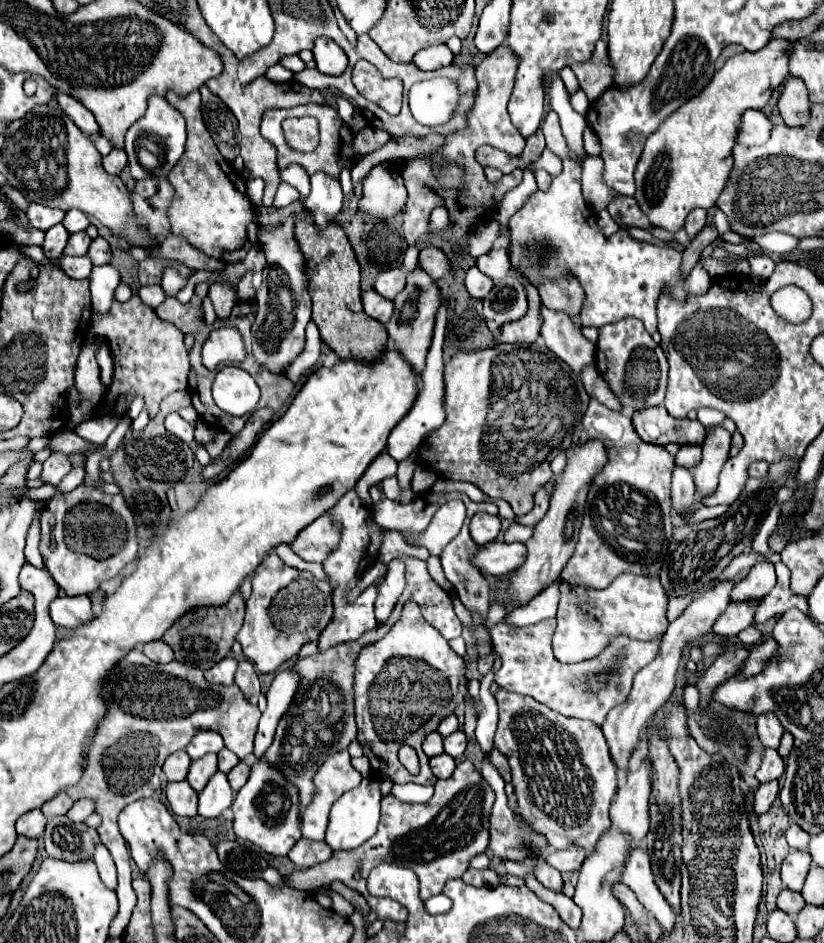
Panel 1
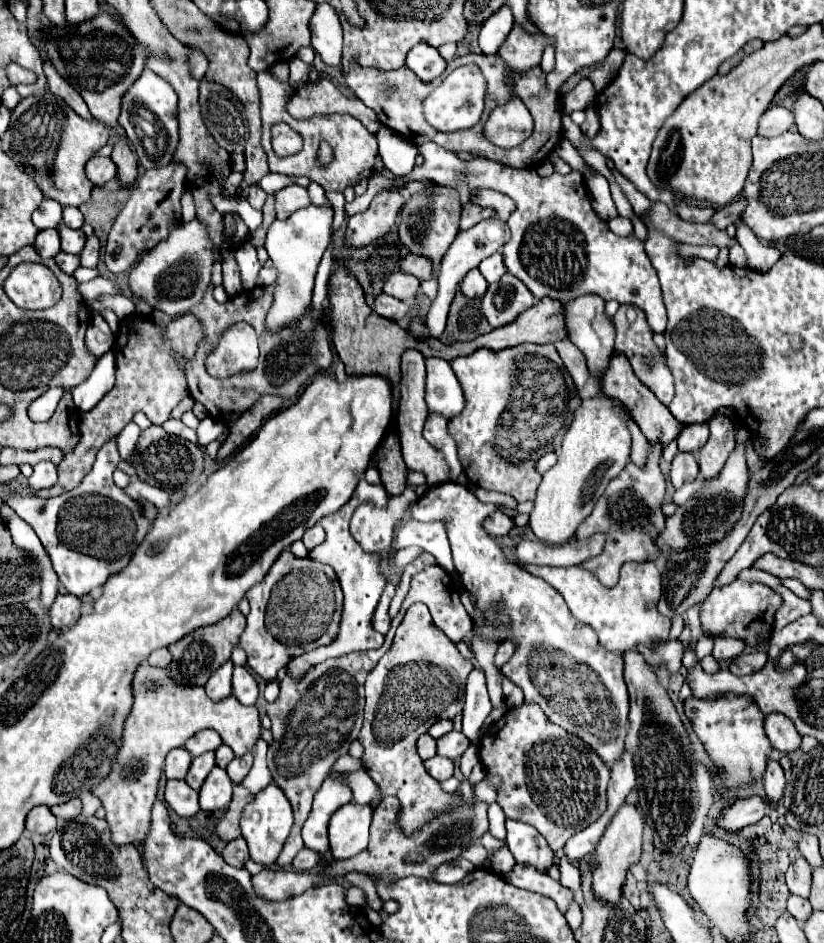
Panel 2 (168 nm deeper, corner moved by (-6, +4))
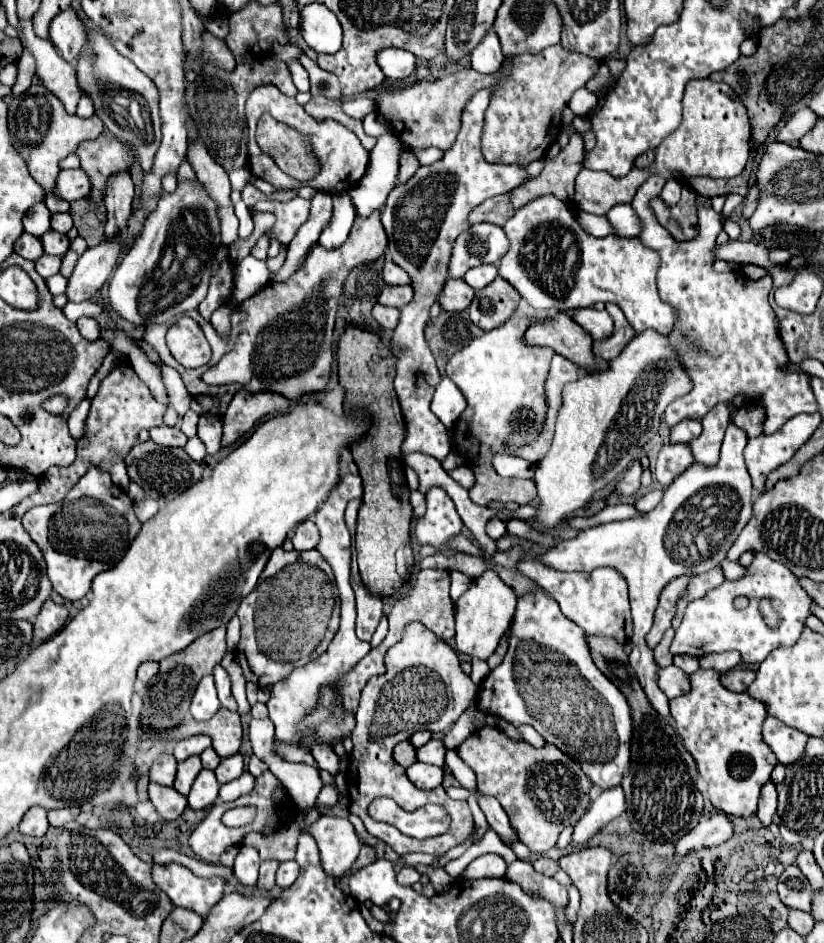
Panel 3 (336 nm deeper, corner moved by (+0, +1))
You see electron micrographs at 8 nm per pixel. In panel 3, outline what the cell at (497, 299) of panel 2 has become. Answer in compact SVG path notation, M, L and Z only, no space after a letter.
M498 276L488 288L476 292L468 312L476 326L480 326L482 330L494 330L516 312L518 302L518 290Z

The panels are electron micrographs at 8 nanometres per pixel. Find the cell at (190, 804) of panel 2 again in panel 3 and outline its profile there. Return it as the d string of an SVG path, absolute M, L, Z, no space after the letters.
M150 782L148 798L152 800L152 804L156 806L158 814L164 820L176 820L188 808L186 796L176 792L176 788L168 788L168 786L160 786L160 784Z

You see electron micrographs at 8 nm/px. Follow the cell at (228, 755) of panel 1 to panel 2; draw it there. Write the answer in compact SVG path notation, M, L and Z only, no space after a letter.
M220 745L220 747L216 749L216 765L218 765L218 767L224 769L232 759L234 759L234 753L230 751L228 745Z

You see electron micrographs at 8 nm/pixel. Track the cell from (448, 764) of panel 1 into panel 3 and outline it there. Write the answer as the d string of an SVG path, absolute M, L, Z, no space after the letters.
M416 762L412 768L406 768L406 774L412 782L416 782L418 788L438 788L444 780L444 770L432 764Z

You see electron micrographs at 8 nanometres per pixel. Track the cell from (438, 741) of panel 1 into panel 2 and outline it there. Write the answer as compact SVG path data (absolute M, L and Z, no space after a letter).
M428 733L420 735L418 743L416 743L416 751L418 751L418 755L420 755L422 761L434 757L436 755L436 739L432 739Z

